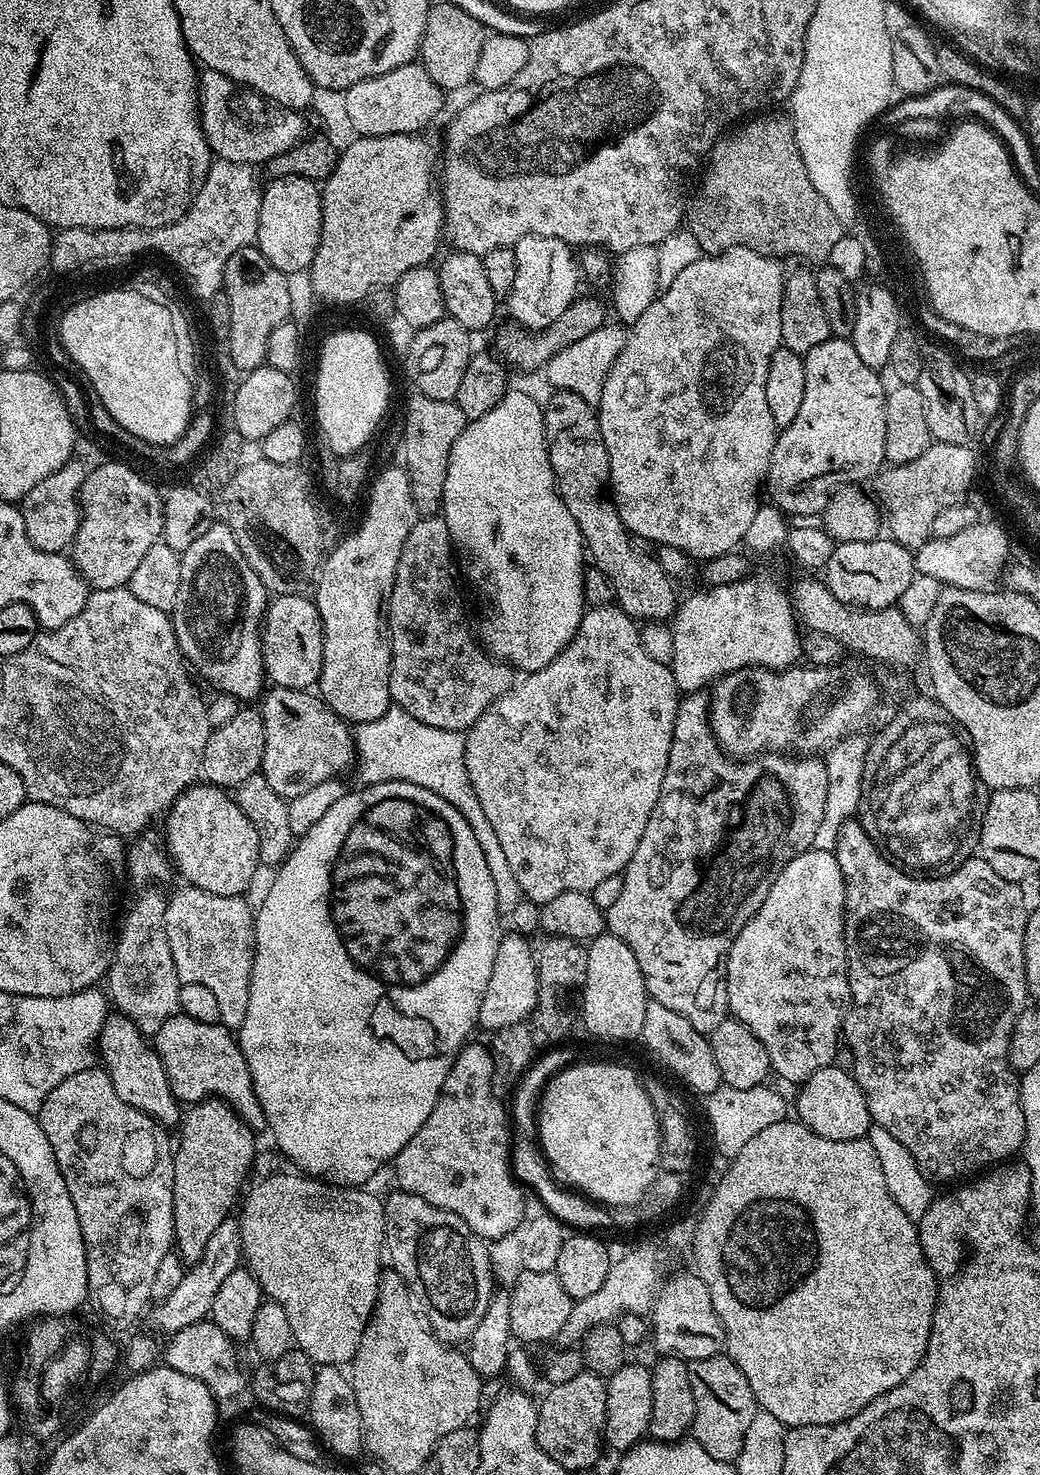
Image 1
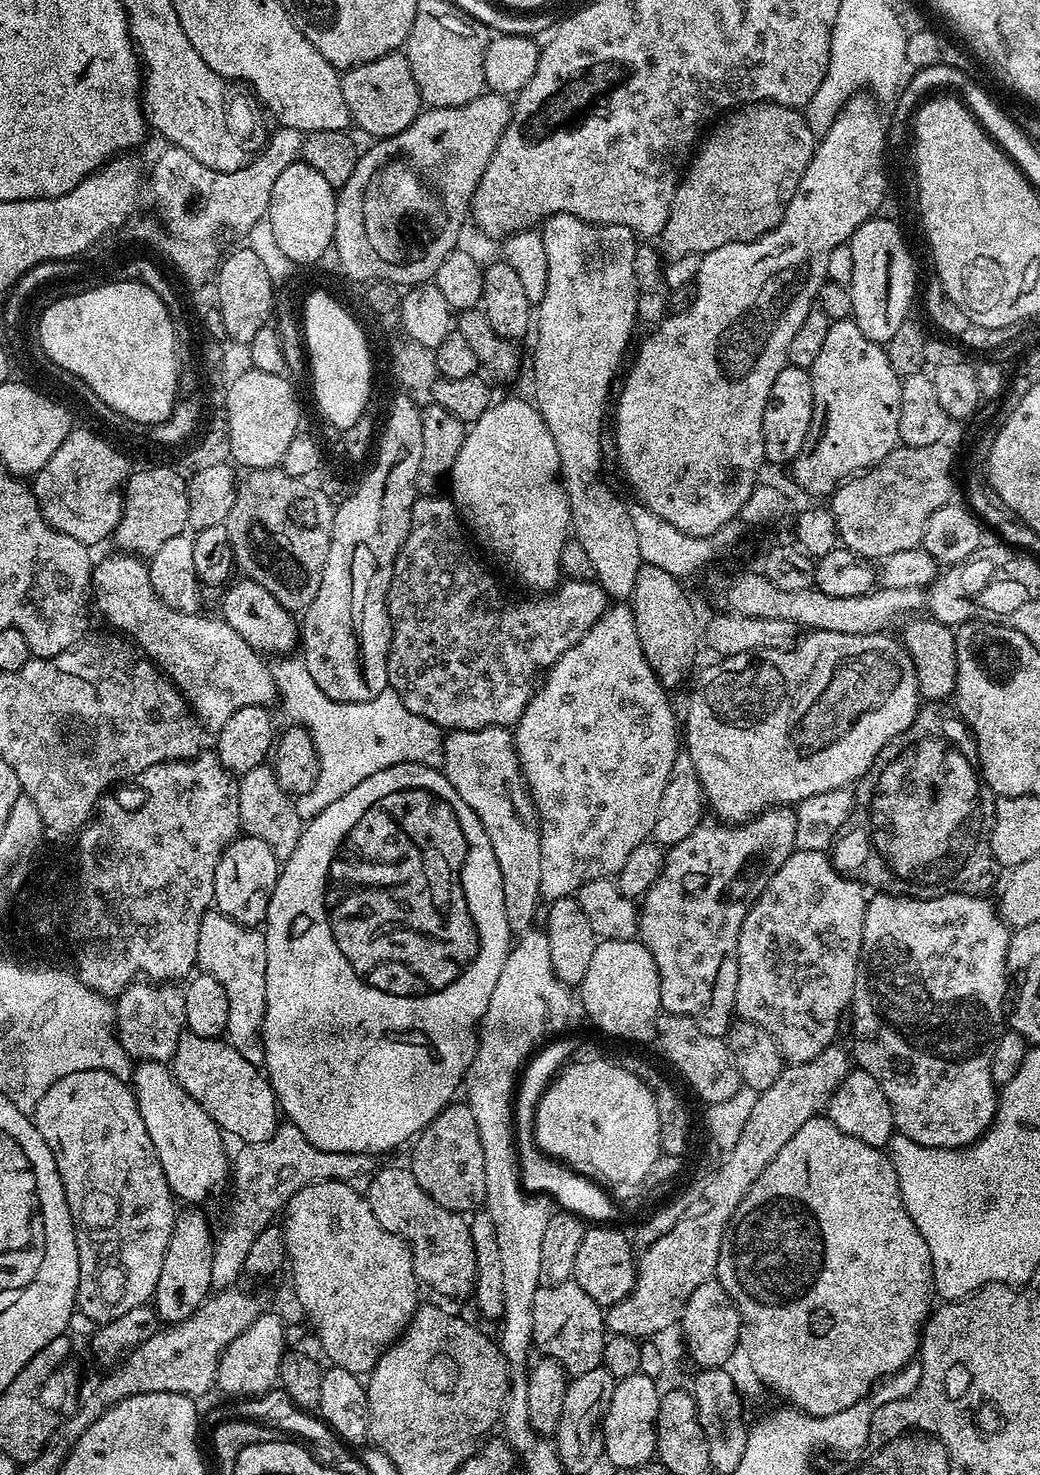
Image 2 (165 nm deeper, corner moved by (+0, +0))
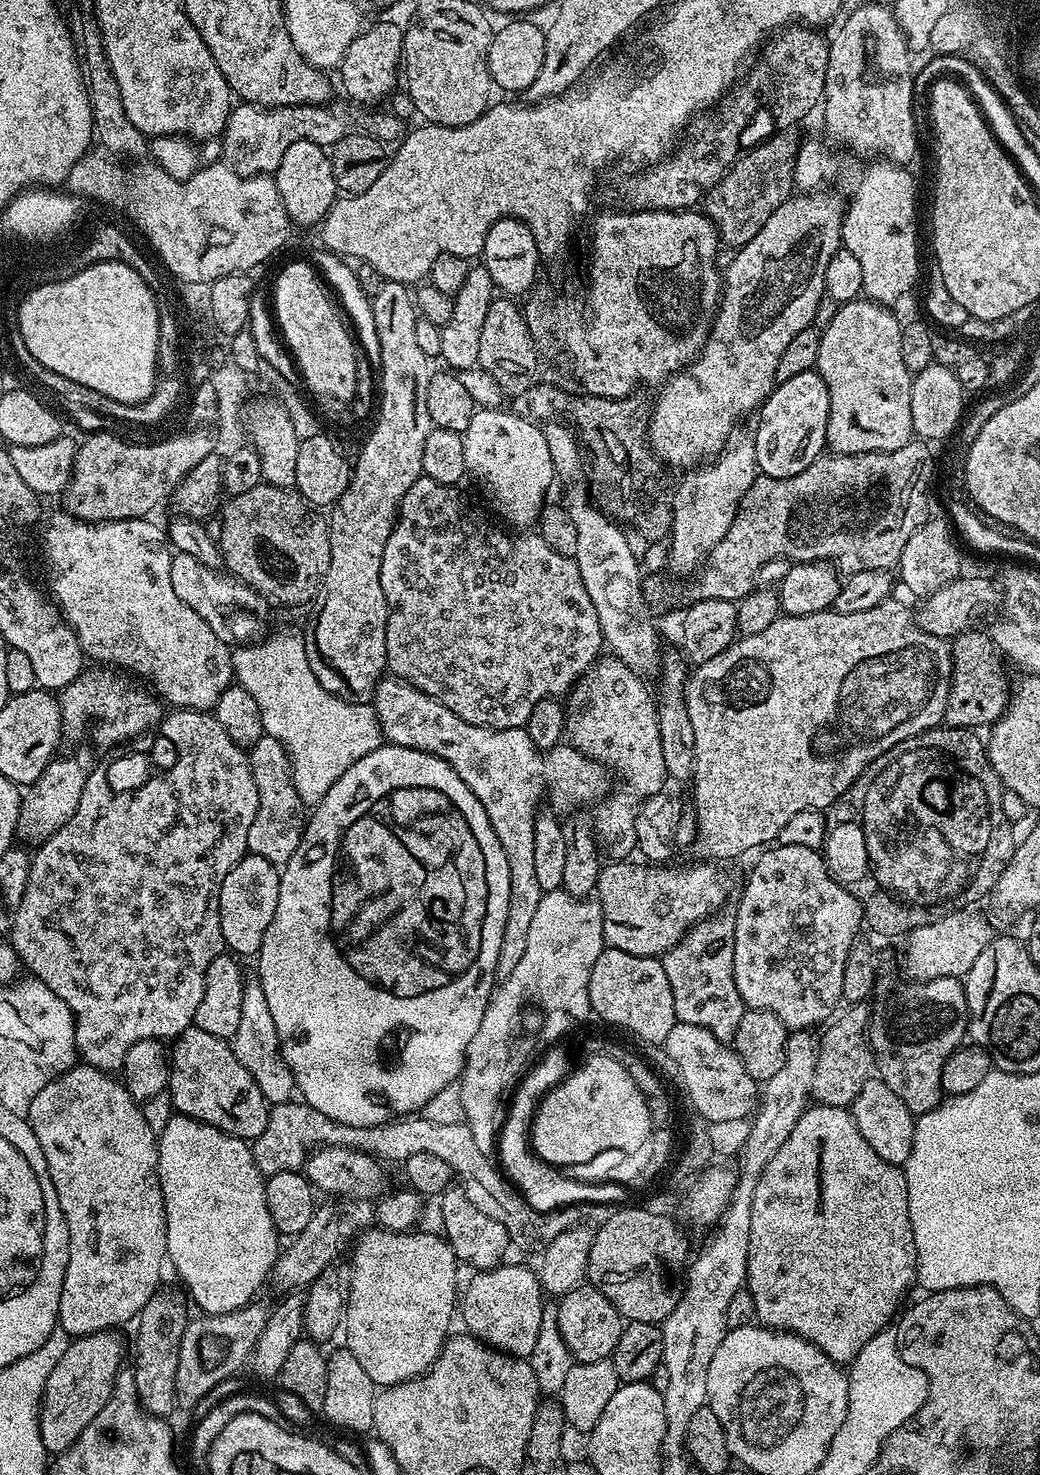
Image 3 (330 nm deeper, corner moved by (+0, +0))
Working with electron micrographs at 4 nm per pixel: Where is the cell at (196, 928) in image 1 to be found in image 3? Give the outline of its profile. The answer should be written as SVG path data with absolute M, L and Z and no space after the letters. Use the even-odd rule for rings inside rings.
M245 979L242 1022L238 1022L238 1030L232 1035L230 1043L238 1062L242 1062L242 1066L246 1066L254 1082L258 1082L258 1090L262 1090L264 1099L269 1105L293 1099L296 1084L292 1081L287 1066L284 1065L284 1055L280 1053L280 1035L274 1026L274 1014L270 1014L270 1002L266 1002L264 987L259 979Z

